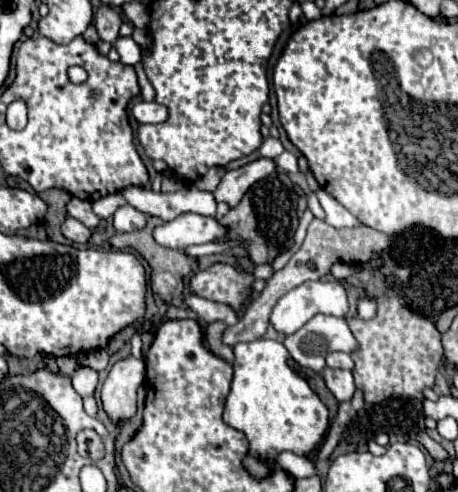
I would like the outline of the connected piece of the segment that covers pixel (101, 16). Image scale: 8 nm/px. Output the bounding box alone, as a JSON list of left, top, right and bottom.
[95,6,121,42]

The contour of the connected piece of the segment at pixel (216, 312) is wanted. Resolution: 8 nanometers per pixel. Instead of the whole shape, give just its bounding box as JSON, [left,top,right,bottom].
[183,294,239,326]

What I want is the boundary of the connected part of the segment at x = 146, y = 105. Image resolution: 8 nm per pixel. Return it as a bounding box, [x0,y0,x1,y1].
[133,102,169,124]

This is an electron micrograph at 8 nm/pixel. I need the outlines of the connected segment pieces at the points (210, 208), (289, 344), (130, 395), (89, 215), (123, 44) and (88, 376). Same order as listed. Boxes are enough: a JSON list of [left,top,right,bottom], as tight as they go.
[[121,186,217,222],[283,314,357,372],[101,356,145,426],[67,198,101,228],[115,36,141,66],[71,364,97,396]]

